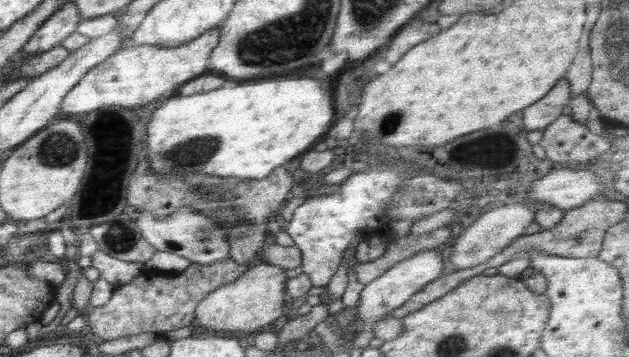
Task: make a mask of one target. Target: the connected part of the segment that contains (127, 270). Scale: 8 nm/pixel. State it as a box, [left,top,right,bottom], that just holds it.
[90,251,143,287]

